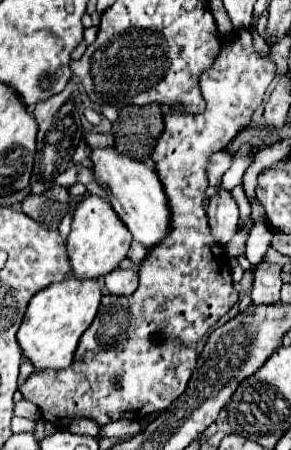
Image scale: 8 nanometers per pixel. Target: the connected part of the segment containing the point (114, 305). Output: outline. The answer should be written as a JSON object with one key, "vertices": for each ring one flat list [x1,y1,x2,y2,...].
{"vertices":[[240,30,236,40,222,46,214,66,200,76,200,90,206,100,204,114,188,114,182,106,174,106,178,114,164,116,166,126,154,148,152,160,156,162,156,172,170,198,172,232,154,250,150,250,140,264,140,286,132,296,120,298,106,294,102,298,94,322,80,338,74,362,66,370,36,370,18,388,24,400,34,402,40,408,42,418,54,428,68,428,76,418,90,418,100,426,114,420,140,420,148,414,166,410,180,394,184,394,198,362,198,342,238,302,238,292,234,290,230,276,228,254,214,242,204,210,208,158,214,152,224,150,232,138,250,124,254,110,262,104,274,72,274,60,262,58,254,52,250,30]]}

